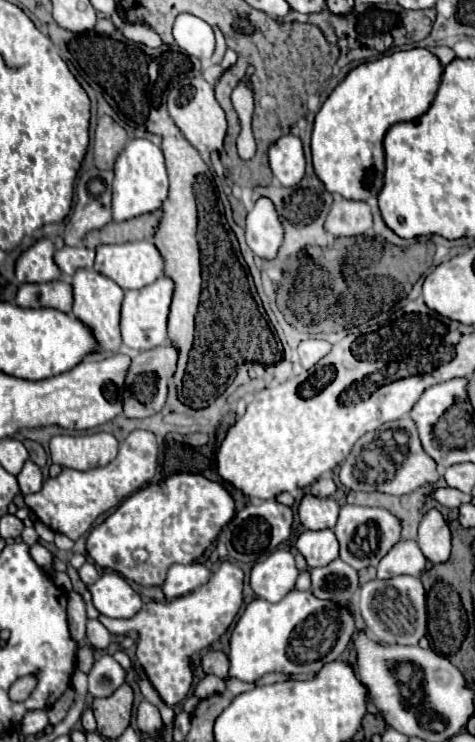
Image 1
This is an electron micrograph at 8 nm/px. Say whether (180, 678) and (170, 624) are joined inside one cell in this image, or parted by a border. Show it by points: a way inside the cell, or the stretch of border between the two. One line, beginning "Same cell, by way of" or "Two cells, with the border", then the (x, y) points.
Same cell, by way of (171, 644)

